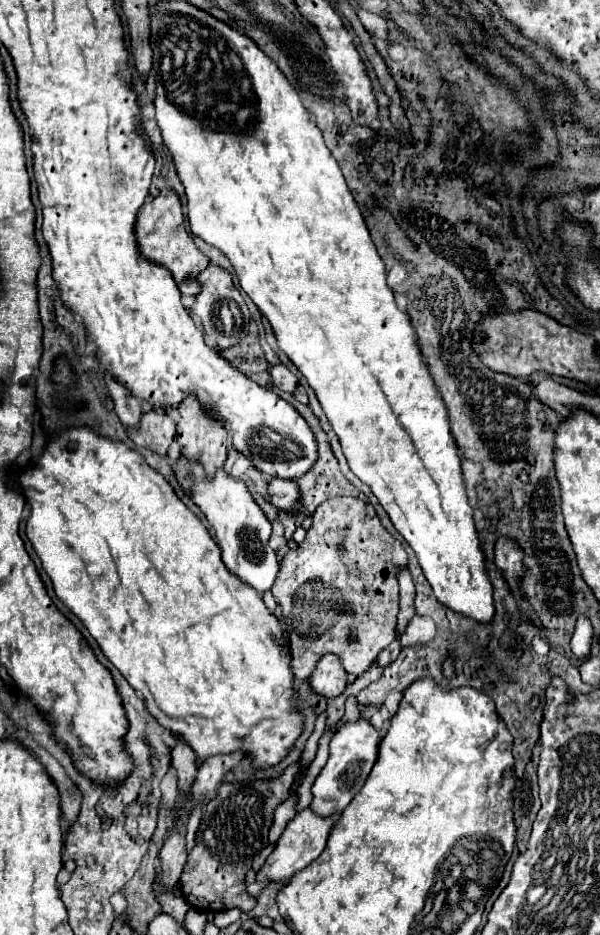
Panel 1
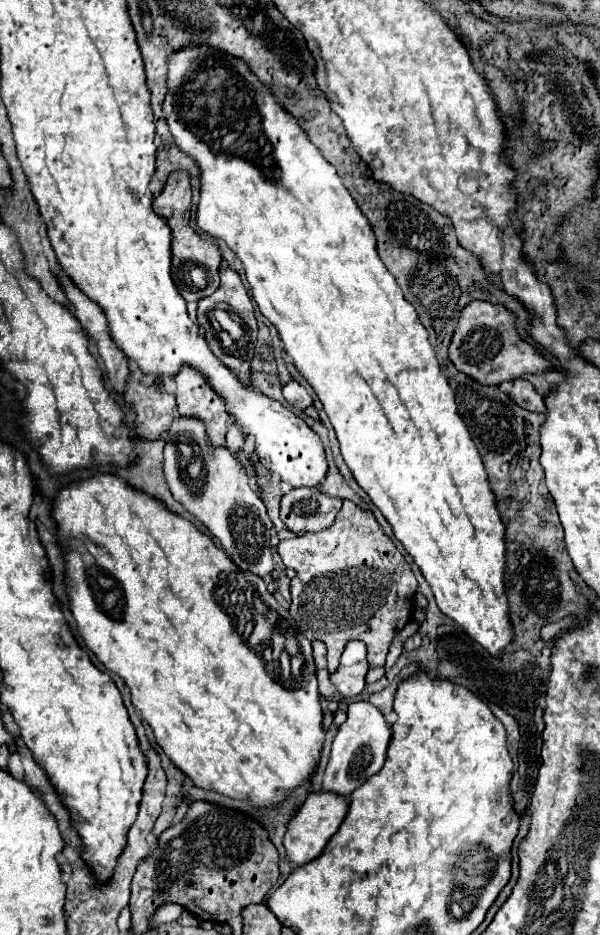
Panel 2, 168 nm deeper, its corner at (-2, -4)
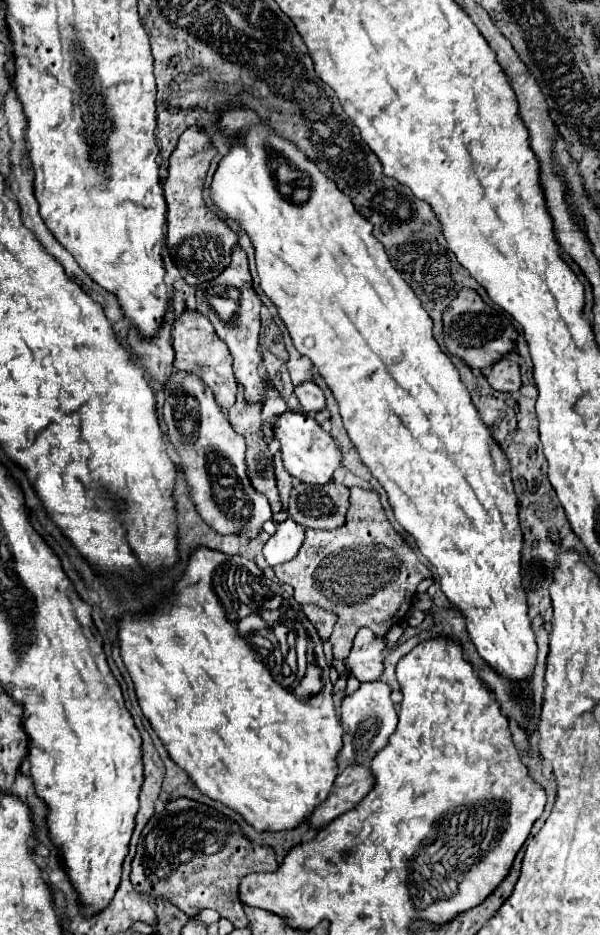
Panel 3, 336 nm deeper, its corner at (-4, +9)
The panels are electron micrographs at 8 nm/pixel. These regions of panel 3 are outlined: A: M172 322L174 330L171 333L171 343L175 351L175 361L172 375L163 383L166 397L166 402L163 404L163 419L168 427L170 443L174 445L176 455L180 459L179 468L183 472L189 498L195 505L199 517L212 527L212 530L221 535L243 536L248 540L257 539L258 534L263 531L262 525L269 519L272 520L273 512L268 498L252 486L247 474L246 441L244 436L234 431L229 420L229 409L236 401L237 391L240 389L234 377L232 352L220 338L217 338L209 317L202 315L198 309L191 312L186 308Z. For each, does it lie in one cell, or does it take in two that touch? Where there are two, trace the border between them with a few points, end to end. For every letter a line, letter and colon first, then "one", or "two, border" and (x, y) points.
A: two, border (173, 370), (194, 374), (209, 388), (215, 402), (227, 415)

